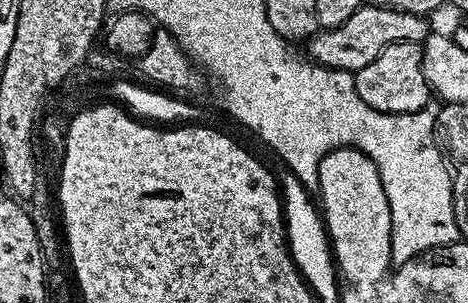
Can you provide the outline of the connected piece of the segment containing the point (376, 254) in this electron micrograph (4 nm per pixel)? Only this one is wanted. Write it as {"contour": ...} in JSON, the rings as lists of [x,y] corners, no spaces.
{"contour":[[[351,146],[333,150],[317,166],[320,209],[328,229],[332,254],[340,273],[385,274],[391,267],[389,201],[383,192],[377,165]]]}

